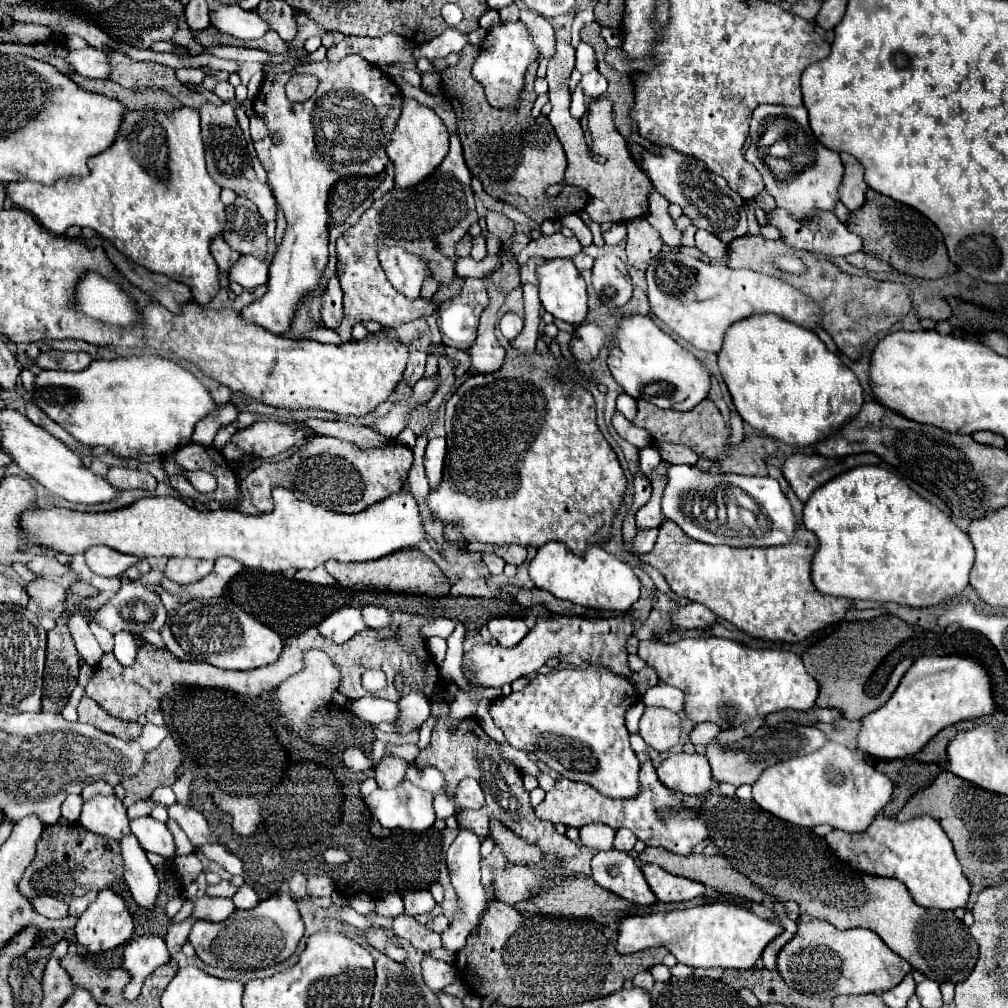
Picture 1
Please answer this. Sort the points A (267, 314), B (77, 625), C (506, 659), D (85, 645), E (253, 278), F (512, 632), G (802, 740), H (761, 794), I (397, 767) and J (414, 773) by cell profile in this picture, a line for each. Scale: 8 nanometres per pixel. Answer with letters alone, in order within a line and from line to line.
A
B D
C
E
F
G
H
I
J

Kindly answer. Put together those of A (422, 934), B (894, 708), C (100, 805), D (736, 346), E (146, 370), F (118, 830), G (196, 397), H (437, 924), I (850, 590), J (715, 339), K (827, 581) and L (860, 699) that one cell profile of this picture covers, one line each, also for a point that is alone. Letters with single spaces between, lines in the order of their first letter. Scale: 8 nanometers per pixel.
A
B
C F
D
E G
H
I K
J
L

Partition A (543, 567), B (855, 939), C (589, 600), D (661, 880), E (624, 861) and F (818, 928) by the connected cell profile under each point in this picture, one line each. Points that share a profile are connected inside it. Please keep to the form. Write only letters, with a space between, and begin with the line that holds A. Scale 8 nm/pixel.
A C
B F
D
E

